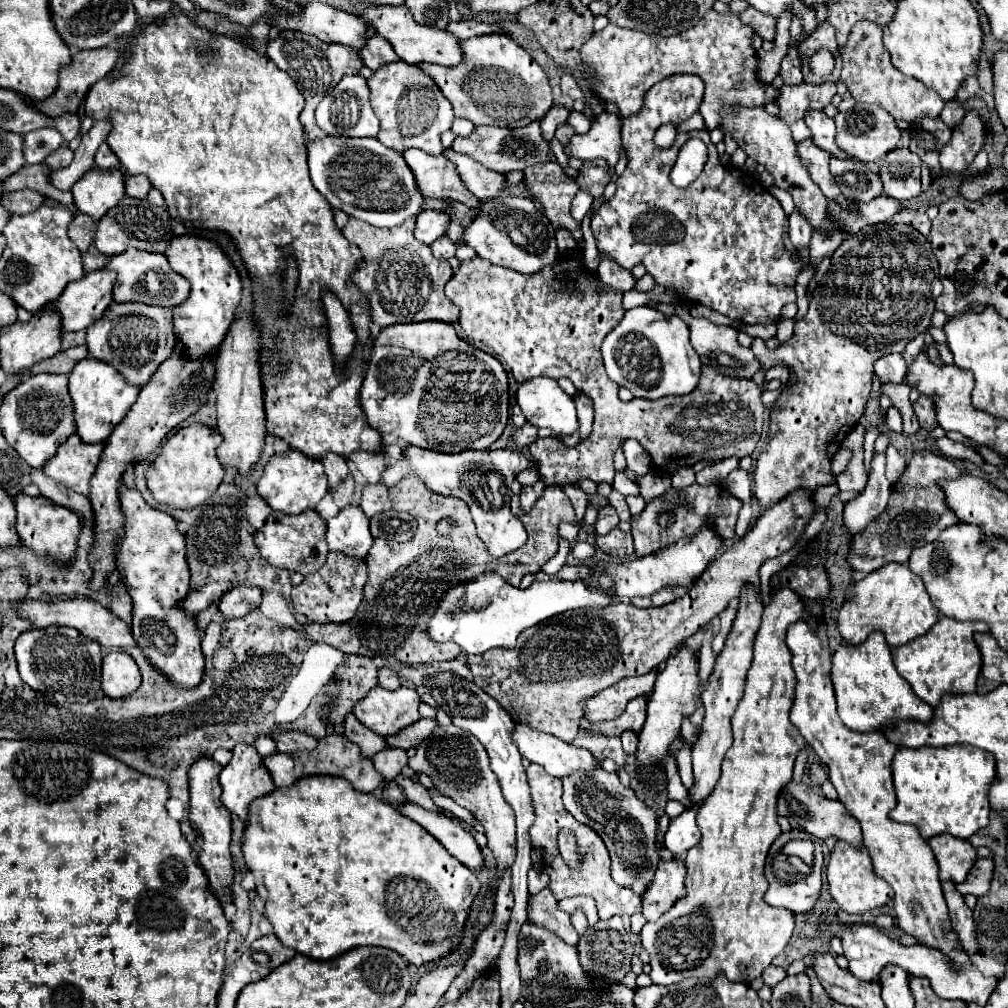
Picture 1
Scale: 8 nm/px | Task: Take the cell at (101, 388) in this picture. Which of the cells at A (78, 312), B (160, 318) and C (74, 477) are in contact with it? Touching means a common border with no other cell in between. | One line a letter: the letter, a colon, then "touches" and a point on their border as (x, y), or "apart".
A: apart
B: touches (115, 369)
C: touches (86, 441)

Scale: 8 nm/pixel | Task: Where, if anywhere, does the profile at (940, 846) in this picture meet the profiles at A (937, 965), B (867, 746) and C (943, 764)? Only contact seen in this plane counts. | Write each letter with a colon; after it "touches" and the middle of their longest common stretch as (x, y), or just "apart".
A: apart
B: touches (935, 859)
C: touches (948, 833)

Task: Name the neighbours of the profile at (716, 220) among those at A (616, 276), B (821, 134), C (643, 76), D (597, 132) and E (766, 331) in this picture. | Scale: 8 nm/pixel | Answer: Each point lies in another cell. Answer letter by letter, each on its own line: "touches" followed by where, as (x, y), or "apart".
A: touches (615, 261)
B: apart
C: touches (664, 79)
D: touches (620, 133)
E: touches (761, 323)

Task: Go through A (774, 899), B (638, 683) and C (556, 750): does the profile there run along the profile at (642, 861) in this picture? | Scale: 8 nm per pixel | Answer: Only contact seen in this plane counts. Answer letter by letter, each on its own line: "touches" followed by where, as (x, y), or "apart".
A: apart
B: apart
C: touches (580, 769)

